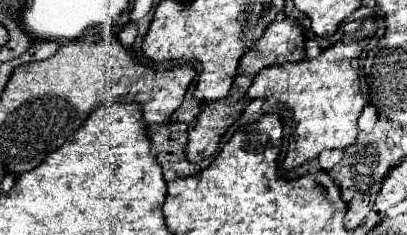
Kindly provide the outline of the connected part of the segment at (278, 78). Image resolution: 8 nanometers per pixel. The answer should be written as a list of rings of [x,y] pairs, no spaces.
[[[354,42],[338,44],[336,48],[332,46],[324,50],[318,58],[268,66],[256,74],[248,96],[282,102],[290,108],[294,118],[294,136],[288,146],[284,168],[296,168],[306,160],[316,158],[322,150],[344,150],[356,140],[356,122],[362,108],[366,106],[366,100],[362,98],[360,90],[360,52],[352,52],[352,44]]]

